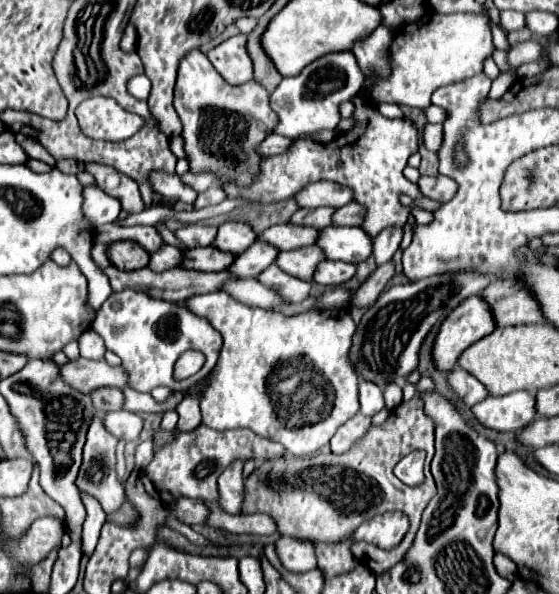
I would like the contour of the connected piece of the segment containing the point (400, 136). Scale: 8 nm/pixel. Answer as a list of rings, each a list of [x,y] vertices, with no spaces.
[[[356,95],[354,99],[354,105],[356,105],[356,111],[354,111],[354,119],[356,119],[356,127],[348,133],[342,133],[338,135],[332,143],[314,143],[314,141],[296,141],[286,153],[282,155],[274,155],[274,157],[264,157],[262,159],[262,171],[260,171],[260,177],[250,185],[250,187],[238,187],[234,183],[222,183],[222,189],[228,193],[228,197],[244,197],[244,199],[252,199],[252,201],[258,201],[258,203],[272,203],[272,201],[282,201],[282,199],[290,199],[294,197],[296,193],[300,193],[308,183],[314,183],[314,181],[336,181],[340,185],[346,185],[354,191],[354,199],[358,203],[362,203],[368,213],[366,213],[366,219],[364,219],[364,225],[362,229],[376,237],[382,229],[386,227],[392,227],[392,225],[406,225],[406,219],[408,219],[408,207],[400,205],[398,201],[398,195],[400,193],[406,193],[412,197],[414,205],[420,207],[420,209],[426,209],[430,213],[434,213],[436,209],[440,209],[440,201],[432,201],[428,197],[424,197],[418,189],[416,183],[410,183],[404,175],[402,175],[402,169],[406,167],[406,159],[418,151],[418,127],[406,119],[388,119],[382,117],[378,113],[378,109],[374,107],[374,103],[366,97],[366,95]]]

